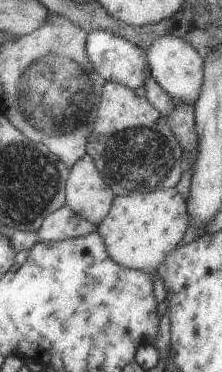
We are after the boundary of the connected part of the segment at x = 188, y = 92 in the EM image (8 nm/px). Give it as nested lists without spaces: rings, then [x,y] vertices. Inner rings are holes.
[[[166,34],[154,40],[146,54],[151,76],[170,94],[170,97],[184,104],[196,105],[204,84],[204,59],[198,54],[198,50],[188,42],[184,42],[182,38]]]

